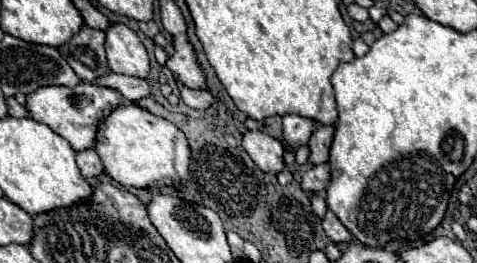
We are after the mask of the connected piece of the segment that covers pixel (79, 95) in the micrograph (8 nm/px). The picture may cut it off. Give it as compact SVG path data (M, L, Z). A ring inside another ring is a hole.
M79 82L73 88L67 86L39 86L35 92L27 96L27 112L37 122L47 124L53 132L57 132L61 138L65 138L73 150L85 150L95 146L95 134L97 126L109 116L113 108L117 108L123 102L121 94L111 88L93 86L89 82Z

